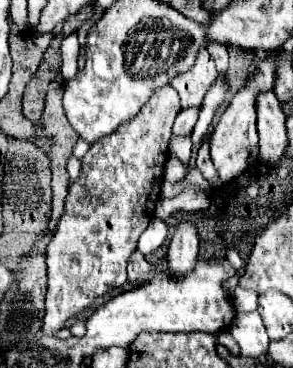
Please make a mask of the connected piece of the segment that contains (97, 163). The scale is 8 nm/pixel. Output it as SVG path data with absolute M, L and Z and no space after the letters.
M166 86L142 106L134 120L118 126L114 134L96 142L82 158L80 178L70 186L64 214L56 226L56 232L46 248L48 264L48 290L46 290L46 314L42 320L42 332L54 336L60 328L68 326L76 314L82 314L98 298L120 288L126 282L126 262L136 250L140 234L146 230L154 216L156 198L162 186L162 172L168 160L168 142L172 136L174 118L180 112L180 96L172 86Z

